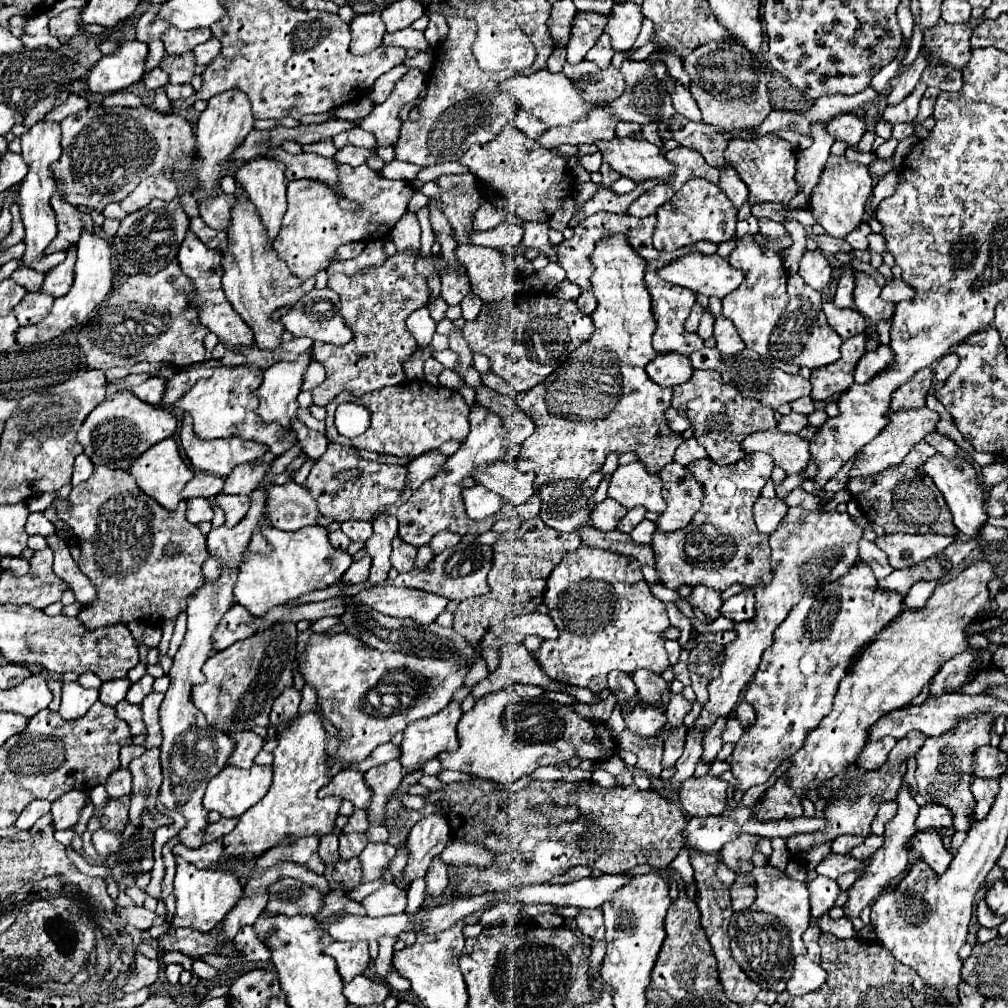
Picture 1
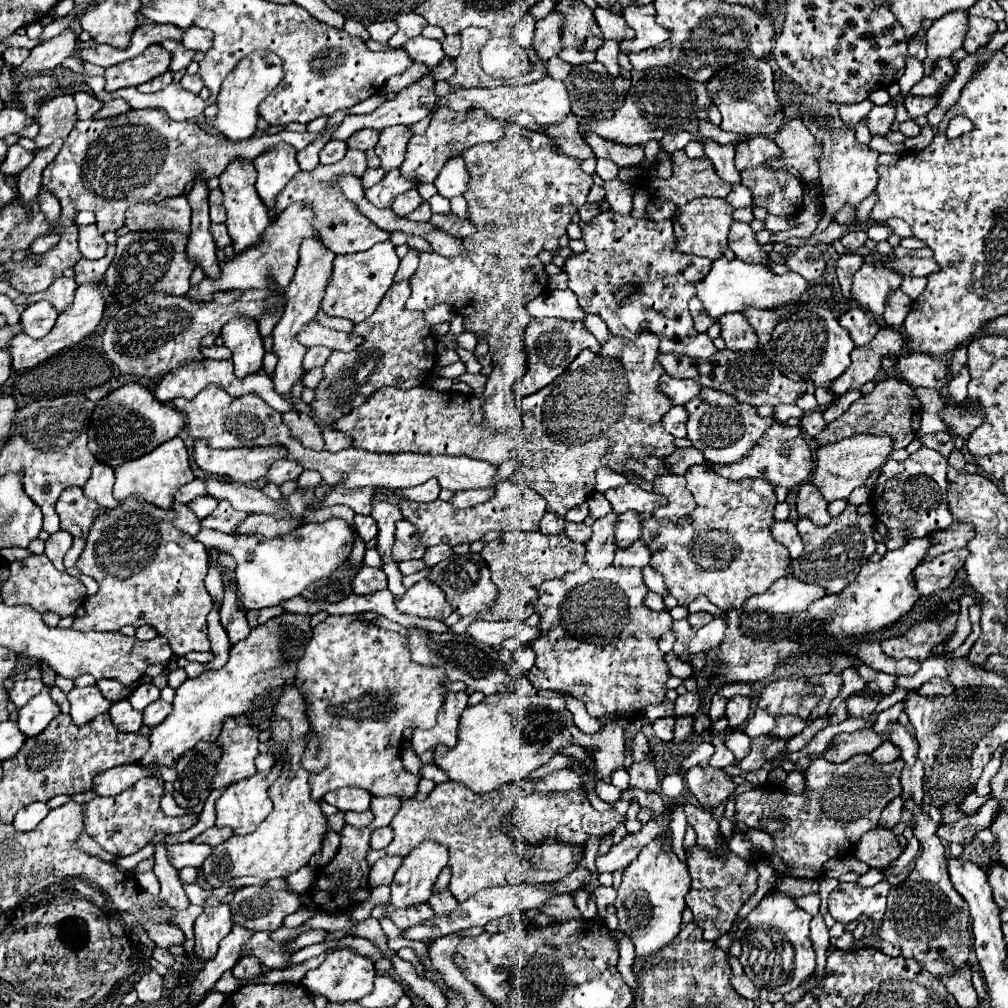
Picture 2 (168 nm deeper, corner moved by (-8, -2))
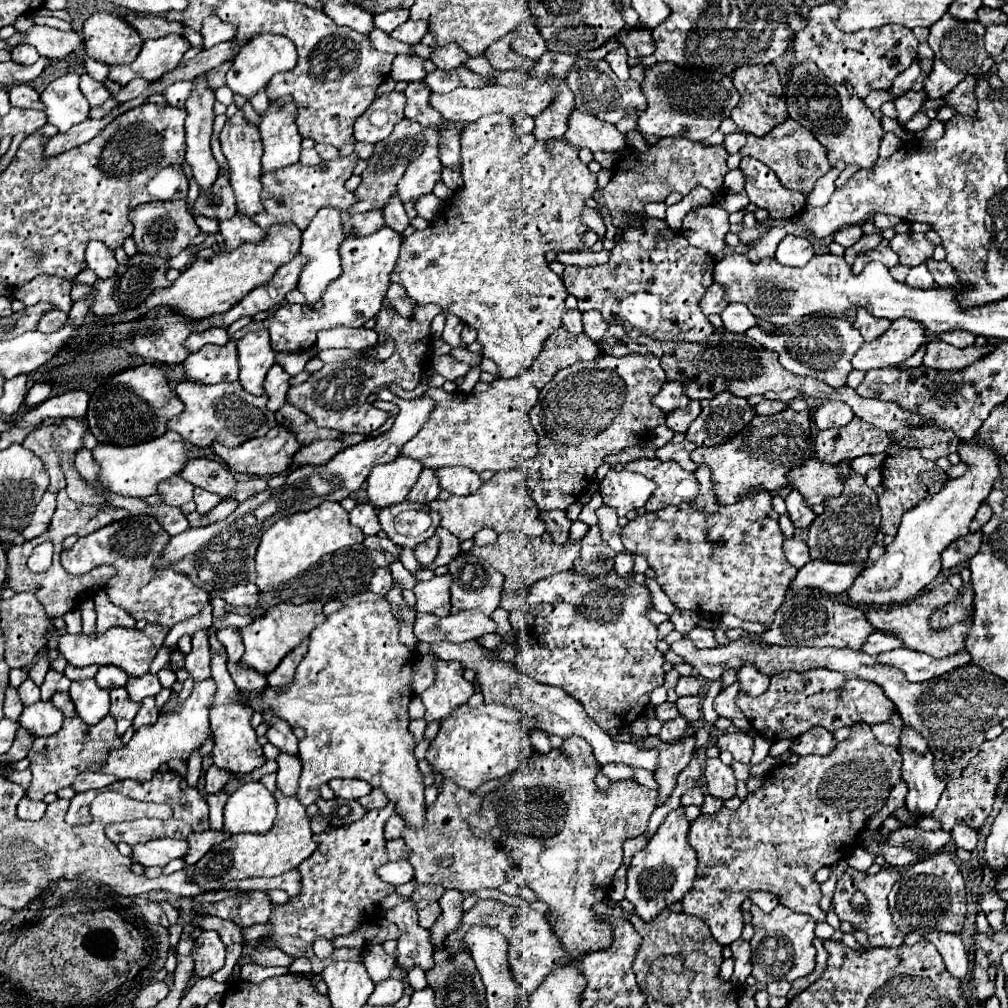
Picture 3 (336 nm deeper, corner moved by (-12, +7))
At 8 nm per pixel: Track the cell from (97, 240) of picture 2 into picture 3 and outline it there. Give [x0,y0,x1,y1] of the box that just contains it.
[86,241,118,279]

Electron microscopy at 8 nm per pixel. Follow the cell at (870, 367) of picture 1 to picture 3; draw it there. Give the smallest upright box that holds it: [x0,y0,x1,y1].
[924,337,996,369]

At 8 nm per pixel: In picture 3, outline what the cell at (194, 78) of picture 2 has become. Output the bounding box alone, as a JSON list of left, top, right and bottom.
[208,61,230,89]

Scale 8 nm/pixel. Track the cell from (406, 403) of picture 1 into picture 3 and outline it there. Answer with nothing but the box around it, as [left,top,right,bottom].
[402,379,538,473]

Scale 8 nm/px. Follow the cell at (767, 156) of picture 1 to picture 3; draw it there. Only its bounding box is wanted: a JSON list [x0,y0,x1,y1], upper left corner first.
[740,157,806,219]

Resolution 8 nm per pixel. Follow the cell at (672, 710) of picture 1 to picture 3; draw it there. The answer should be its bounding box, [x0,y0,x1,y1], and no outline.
[674,675,700,697]

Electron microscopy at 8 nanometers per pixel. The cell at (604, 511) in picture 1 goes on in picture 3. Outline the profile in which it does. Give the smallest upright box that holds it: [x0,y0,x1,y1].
[572,525,616,579]

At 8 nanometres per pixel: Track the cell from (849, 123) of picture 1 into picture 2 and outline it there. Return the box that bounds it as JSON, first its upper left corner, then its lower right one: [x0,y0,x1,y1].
[866,102,896,136]

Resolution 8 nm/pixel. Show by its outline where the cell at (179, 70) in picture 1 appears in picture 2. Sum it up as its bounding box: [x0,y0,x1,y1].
[170,44,194,74]

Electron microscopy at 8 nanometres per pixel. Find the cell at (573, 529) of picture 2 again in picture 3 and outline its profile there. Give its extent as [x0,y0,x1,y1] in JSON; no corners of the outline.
[540,509,570,543]

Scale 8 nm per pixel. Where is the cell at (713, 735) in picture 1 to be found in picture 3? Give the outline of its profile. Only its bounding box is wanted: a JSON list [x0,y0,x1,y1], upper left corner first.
[738,667,770,695]

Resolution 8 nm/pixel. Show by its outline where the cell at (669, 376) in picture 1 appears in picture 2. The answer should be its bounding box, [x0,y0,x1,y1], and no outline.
[660,374,700,404]

